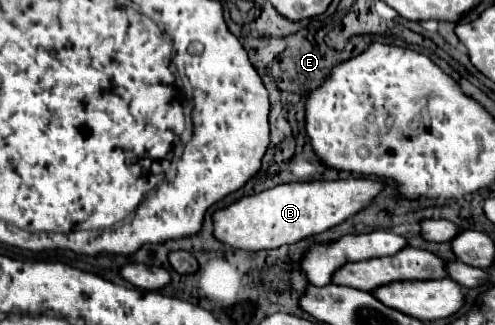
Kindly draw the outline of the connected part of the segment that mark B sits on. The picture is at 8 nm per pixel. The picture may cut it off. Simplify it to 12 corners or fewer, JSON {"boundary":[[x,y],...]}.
{"boundary":[[368,177],[282,183],[212,215],[260,251],[328,231],[384,191]]}

